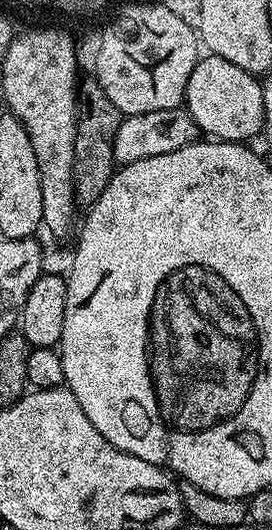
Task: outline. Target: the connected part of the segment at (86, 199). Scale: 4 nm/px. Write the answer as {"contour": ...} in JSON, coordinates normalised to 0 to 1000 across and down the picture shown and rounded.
{"contour":[[[346,147],[294,149],[283,168],[283,268],[268,268],[268,351],[276,353],[276,383],[294,394],[335,392],[371,366],[386,366],[386,351],[401,351],[408,334],[430,323],[415,268],[430,245],[456,226],[452,213],[401,192],[386,170],[371,170],[360,151]]]}

